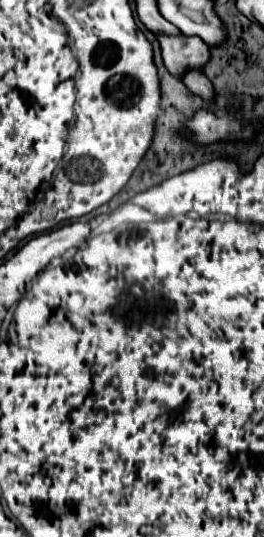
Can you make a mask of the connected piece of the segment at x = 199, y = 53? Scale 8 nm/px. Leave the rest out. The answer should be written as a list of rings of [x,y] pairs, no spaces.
[[[154,33],[160,49],[162,49],[162,59],[166,69],[178,79],[178,73],[182,75],[184,69],[194,67],[194,69],[202,69],[202,65],[208,61],[210,53],[208,53],[208,45],[196,37],[196,35],[158,35]]]

